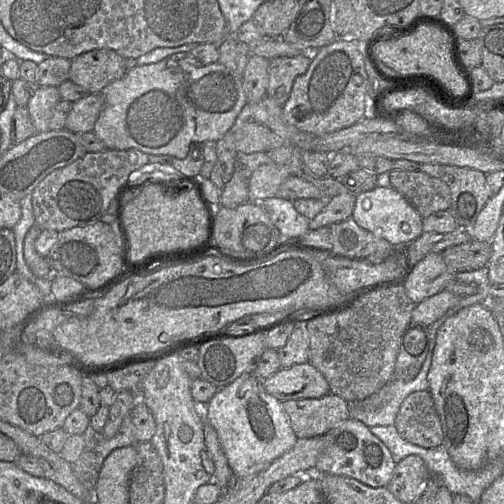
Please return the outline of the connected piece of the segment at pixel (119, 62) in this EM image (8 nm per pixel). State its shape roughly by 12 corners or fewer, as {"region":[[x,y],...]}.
{"region":[[92,50],[71,61],[68,80],[101,94],[127,73],[113,50]]}

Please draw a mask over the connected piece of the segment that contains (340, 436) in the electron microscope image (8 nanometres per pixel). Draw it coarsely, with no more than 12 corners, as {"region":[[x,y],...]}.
{"region":[[360,420],[324,436],[313,473],[386,487],[396,466]]}

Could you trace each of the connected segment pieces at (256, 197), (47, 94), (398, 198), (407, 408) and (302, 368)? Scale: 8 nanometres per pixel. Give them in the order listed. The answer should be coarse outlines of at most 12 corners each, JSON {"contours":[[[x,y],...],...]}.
{"contours":[[[274,162],[249,177],[248,201],[277,195],[289,171]],[[36,87],[26,108],[37,133],[49,130],[58,87]],[[393,187],[356,195],[355,222],[393,246],[424,231]],[[429,390],[408,395],[394,425],[403,439],[435,448],[442,424]],[[309,362],[262,381],[279,402],[321,398],[330,387]]]}

